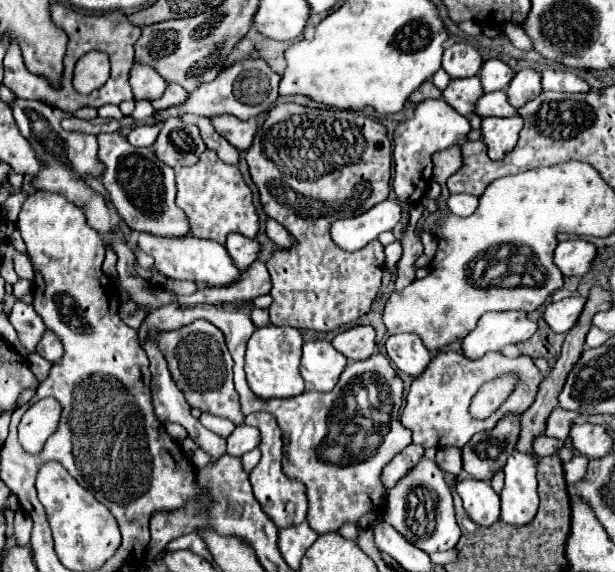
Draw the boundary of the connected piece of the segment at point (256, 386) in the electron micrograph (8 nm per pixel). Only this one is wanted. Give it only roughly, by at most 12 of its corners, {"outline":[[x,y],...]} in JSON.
{"outline":[[258,327],[246,381],[260,399],[304,391],[302,335]]}

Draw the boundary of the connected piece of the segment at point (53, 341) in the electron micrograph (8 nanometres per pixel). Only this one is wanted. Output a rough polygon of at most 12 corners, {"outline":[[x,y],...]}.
{"outline":[[52,331],[40,339],[36,353],[46,361],[62,359],[64,349]]}

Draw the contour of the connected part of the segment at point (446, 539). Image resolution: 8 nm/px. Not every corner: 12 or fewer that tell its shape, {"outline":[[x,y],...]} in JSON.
{"outline":[[426,457],[392,487],[384,521],[426,553],[460,539],[452,491]]}

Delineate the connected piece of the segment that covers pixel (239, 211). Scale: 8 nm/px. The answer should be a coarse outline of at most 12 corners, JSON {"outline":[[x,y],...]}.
{"outline":[[208,149],[176,175],[192,235],[256,237],[252,191]]}

